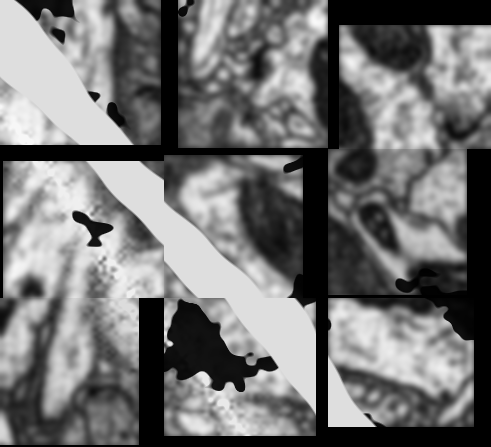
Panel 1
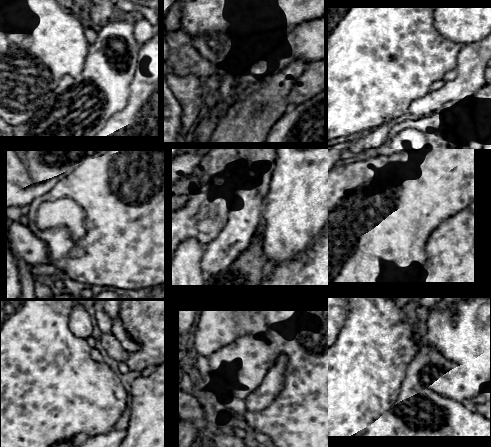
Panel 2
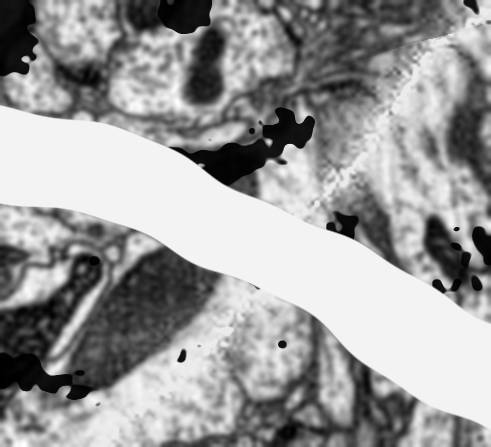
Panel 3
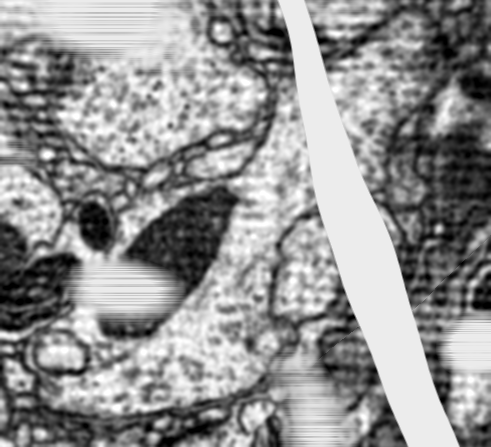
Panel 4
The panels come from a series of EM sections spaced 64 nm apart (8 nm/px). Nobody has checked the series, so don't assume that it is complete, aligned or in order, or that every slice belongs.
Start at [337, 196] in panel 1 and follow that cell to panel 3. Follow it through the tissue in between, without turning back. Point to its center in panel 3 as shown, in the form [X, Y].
[111, 252]

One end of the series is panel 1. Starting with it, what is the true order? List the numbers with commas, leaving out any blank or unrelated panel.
1, 3, 4, 2

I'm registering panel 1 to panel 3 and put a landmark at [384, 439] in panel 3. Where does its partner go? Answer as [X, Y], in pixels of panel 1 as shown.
[21, 405]

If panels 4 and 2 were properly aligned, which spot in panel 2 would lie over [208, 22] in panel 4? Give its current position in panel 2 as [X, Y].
[71, 318]

